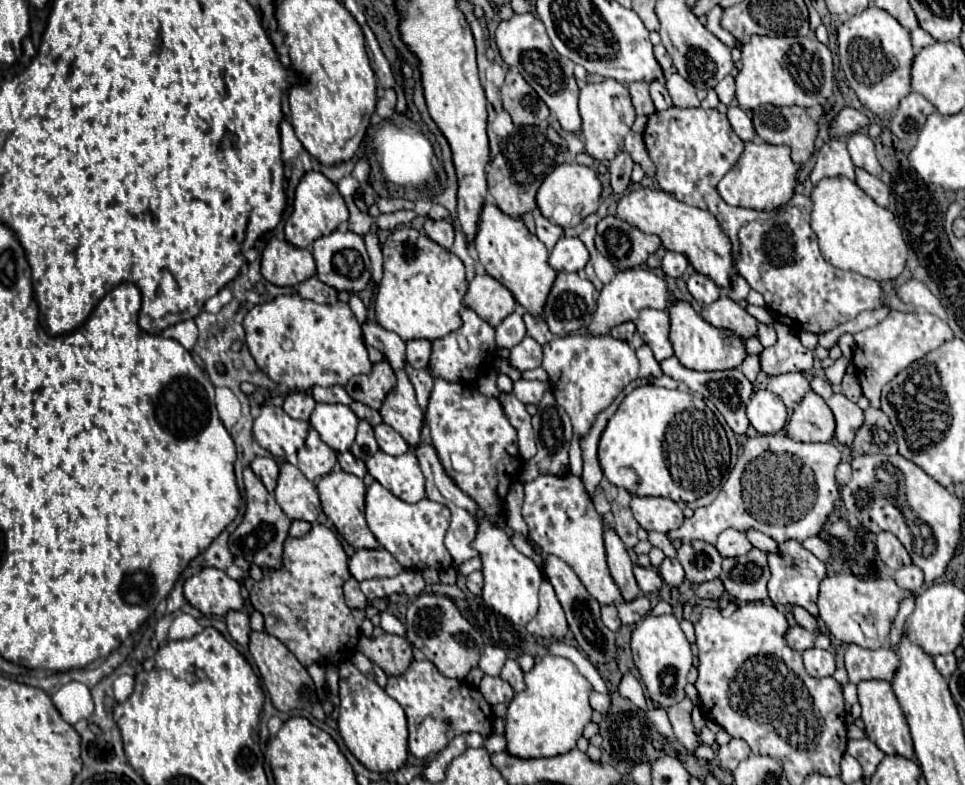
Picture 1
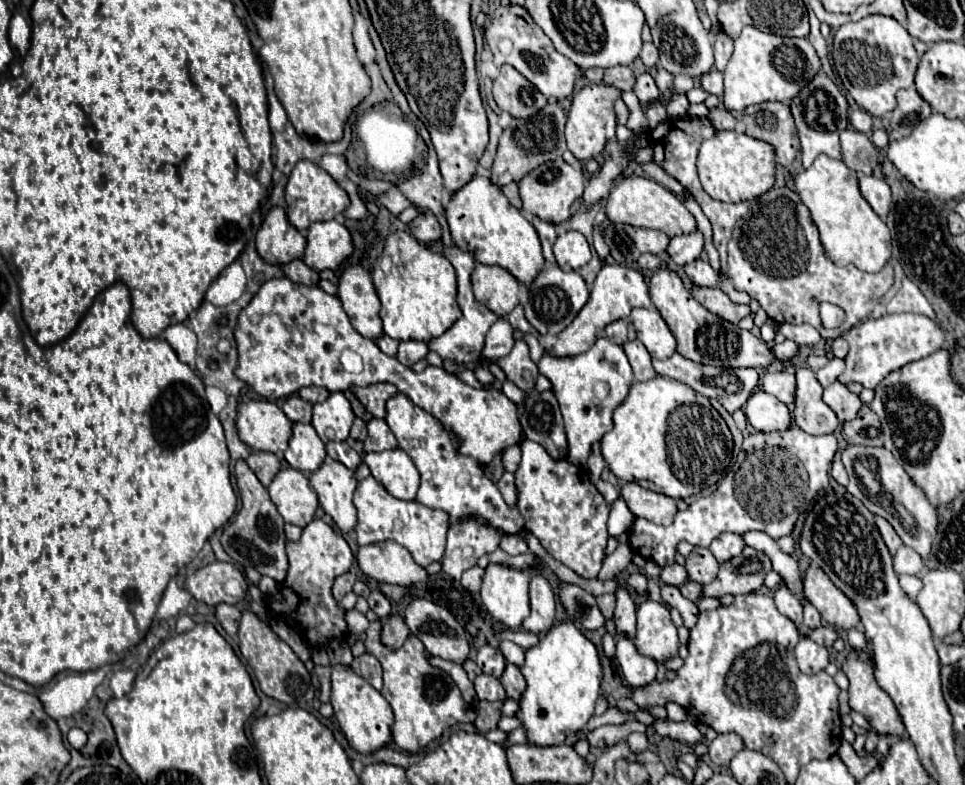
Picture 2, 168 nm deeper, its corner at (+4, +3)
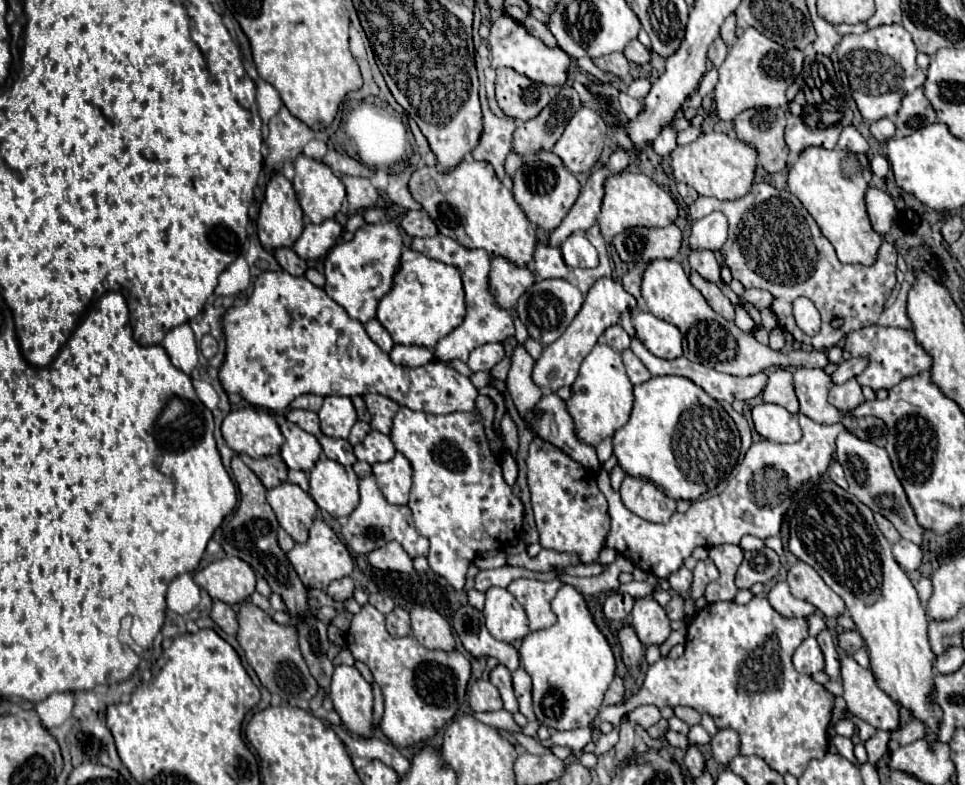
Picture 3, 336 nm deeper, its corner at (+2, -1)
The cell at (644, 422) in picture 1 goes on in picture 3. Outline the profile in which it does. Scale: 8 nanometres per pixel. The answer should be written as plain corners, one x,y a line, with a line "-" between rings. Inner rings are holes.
667,375
637,385
633,395
633,413
613,435
613,455
627,475
655,483
671,499
695,501
733,471
741,449
739,431
725,409
701,387
685,377

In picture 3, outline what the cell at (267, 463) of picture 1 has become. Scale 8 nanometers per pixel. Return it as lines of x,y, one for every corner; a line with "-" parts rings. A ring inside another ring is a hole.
271,455
271,457
263,457
263,459
251,459
249,461
251,471
263,481
263,485
267,489
281,485
287,479
287,465
283,463
281,455

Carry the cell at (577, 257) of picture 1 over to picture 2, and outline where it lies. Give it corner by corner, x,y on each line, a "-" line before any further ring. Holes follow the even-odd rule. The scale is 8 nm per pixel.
579,231
561,233
553,245
553,253
563,271
577,271
591,259
591,247

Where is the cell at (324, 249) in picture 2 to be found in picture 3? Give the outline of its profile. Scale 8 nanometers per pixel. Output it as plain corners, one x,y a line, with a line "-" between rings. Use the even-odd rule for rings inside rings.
327,219
319,225
307,223
303,229
303,235
295,241
293,251
305,261
323,259
327,255
327,251
331,251
331,247
335,247
341,233
343,233
343,229
335,219

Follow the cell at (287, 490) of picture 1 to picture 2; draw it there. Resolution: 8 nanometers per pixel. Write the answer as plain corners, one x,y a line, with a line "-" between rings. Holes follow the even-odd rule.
291,467
281,469
267,491
285,523
303,529
313,519
317,509
317,493
301,471

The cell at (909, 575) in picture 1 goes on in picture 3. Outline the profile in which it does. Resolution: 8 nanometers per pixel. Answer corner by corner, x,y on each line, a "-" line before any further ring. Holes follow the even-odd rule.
901,539
893,545
893,555
895,555
895,561
907,571
907,573
913,573
919,569
921,565
921,559
923,559
923,551
919,545
907,541
907,539

